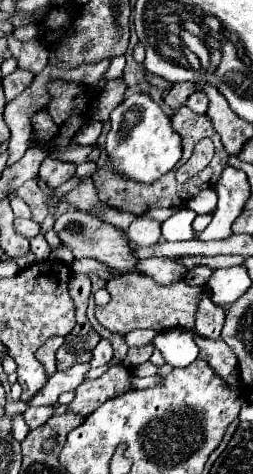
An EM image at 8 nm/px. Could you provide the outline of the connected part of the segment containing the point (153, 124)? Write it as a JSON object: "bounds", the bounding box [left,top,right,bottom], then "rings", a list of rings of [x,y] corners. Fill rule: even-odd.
{"bounds":[106,93,182,183],"rings":[[[136,93],[124,99],[110,115],[112,127],[106,135],[106,155],[112,163],[112,171],[124,179],[138,183],[154,183],[168,173],[182,157],[180,135],[170,129],[170,119],[148,95]]]}

